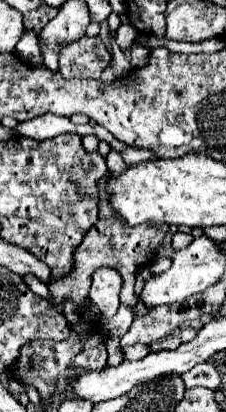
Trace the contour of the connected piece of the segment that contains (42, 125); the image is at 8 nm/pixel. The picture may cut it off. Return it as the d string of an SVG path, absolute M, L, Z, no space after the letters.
M52 113L18 123L16 131L18 131L18 135L26 135L26 137L34 137L34 139L50 139L60 133L78 133L78 135L94 133L94 129L90 125L74 125L68 117L60 117L60 115L52 115Z

